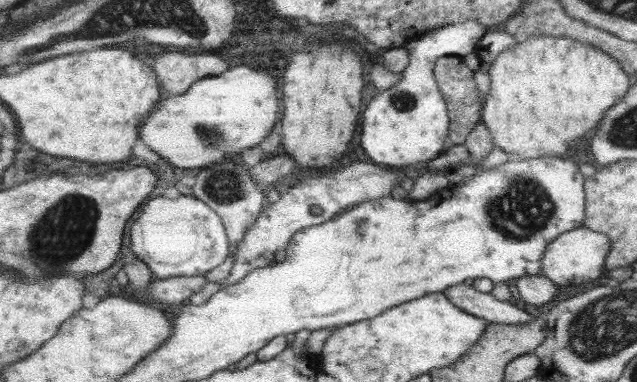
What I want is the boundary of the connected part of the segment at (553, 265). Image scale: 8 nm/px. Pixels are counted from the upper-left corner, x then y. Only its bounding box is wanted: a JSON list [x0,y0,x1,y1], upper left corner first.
[539,226,609,287]

